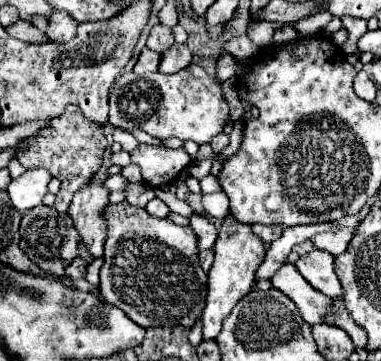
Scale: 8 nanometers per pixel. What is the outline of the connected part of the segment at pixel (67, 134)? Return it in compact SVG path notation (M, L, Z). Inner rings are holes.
M68 105L68 109L60 117L52 119L52 123L46 129L42 129L38 135L28 137L24 141L24 147L16 153L16 159L26 169L44 167L44 169L50 171L52 177L60 179L60 189L58 189L58 195L56 195L54 209L59 214L65 214L74 193L84 186L84 179L88 182L99 171L106 147L108 147L108 141L104 137L104 129L92 125L80 113L80 107Z

